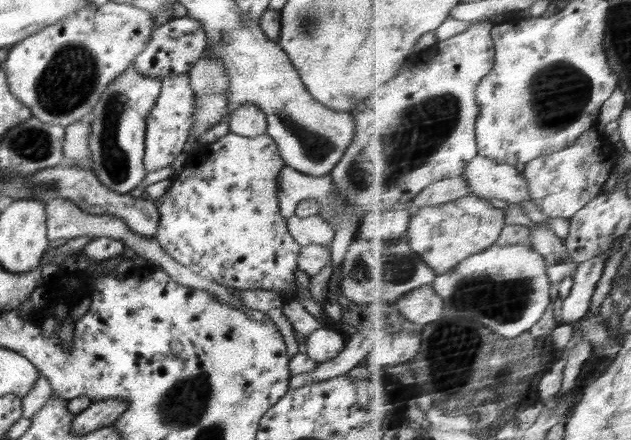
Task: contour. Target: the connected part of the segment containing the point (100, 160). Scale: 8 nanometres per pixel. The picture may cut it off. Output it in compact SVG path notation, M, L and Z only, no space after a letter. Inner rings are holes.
M134 64L121 72L101 92L93 105L89 119L88 150L91 155L89 169L110 191L129 194L141 185L145 175L143 168L145 118L153 109L161 93L162 80L141 74Z

